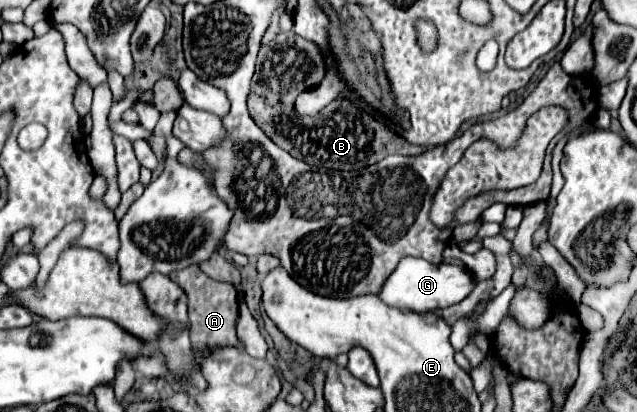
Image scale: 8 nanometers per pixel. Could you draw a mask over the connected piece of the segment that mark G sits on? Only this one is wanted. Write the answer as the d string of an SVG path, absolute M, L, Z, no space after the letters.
M403 258L395 272L383 284L379 298L393 308L411 308L417 312L447 308L465 300L475 288L473 274L463 264L431 264L423 258Z

